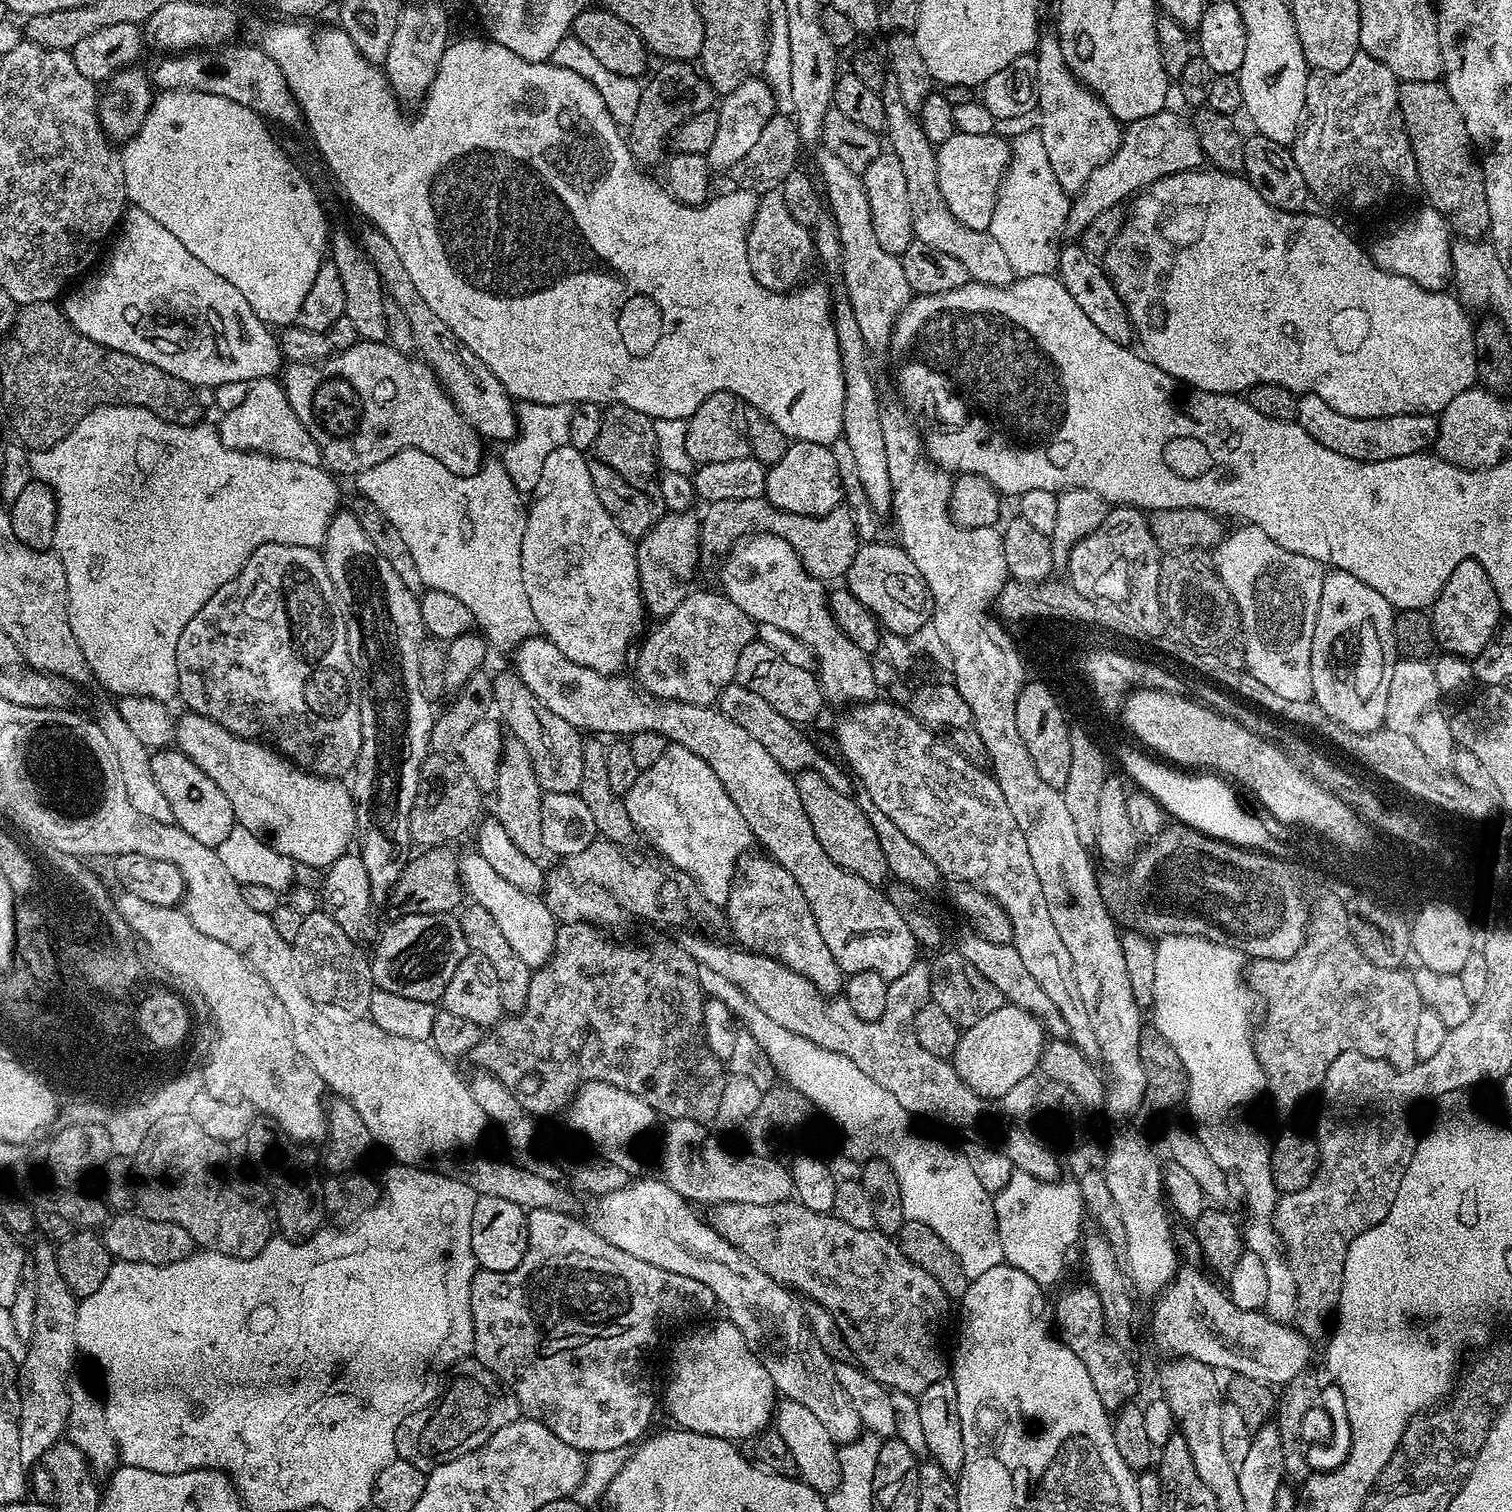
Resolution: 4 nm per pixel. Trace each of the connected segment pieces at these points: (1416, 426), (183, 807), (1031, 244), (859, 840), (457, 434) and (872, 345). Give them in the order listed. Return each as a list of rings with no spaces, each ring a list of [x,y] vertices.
[[[1303,393],[1296,401],[1295,423],[1301,424],[1322,446],[1334,450],[1334,454],[1342,454],[1355,460],[1393,460],[1409,456],[1415,452],[1425,451],[1430,444],[1430,432],[1420,428],[1425,417],[1417,414],[1394,414],[1378,418],[1350,418],[1346,414],[1338,414],[1318,394]]]
[[[156,750],[152,752],[150,770],[156,778],[156,784],[162,786],[166,802],[170,802],[172,818],[177,828],[186,830],[190,838],[198,838],[202,846],[217,849],[236,824],[236,815],[230,806],[230,798],[218,790],[218,786],[198,766],[178,750]]]
[[[1035,131],[1024,132],[1010,144],[1012,159],[1000,182],[1000,193],[996,195],[994,218],[990,218],[988,233],[1002,246],[1006,258],[1010,258],[1010,266],[1017,277],[1051,276],[1058,268],[1058,248],[1052,245],[1052,239],[1059,237],[1067,218],[1070,196],[1058,182],[1054,166],[1050,166],[1050,158],[1046,154],[1046,146],[1042,146],[1042,138]]]
[[[806,768],[799,775],[796,774],[794,779],[803,810],[810,819],[815,837],[822,844],[826,854],[830,855],[831,860],[847,872],[857,873],[863,881],[877,886],[883,885],[890,874],[886,858],[878,841],[878,835],[865,812],[859,807],[857,799],[849,798],[834,790],[813,768]]]
[[[360,340],[320,363],[289,363],[283,369],[282,395],[292,407],[298,422],[302,422],[310,438],[314,438],[320,448],[321,461],[333,473],[341,477],[355,477],[370,470],[370,466],[378,466],[378,462],[384,462],[404,448],[417,448],[430,454],[455,476],[472,476],[481,471],[480,459],[484,456],[485,445],[480,433],[475,432],[464,415],[456,409],[456,403],[445,392],[438,376],[436,380],[431,366],[416,359],[402,354],[387,342]]]
[[[829,152],[823,155],[818,162],[822,172],[820,180],[841,242],[840,274],[844,276],[844,292],[855,312],[866,346],[872,350],[885,349],[889,345],[897,319],[912,299],[912,291],[906,281],[906,274],[902,271],[899,257],[884,251],[877,241],[863,179],[836,155]]]

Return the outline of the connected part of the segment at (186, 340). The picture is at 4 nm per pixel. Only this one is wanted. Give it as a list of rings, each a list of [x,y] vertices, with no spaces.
[[[129,207],[118,225],[115,240],[116,245],[104,269],[93,280],[85,279],[85,284],[77,292],[69,291],[63,297],[62,311],[74,330],[104,348],[130,354],[144,364],[158,366],[189,386],[201,384],[208,390],[215,390],[219,384],[228,382],[248,384],[281,371],[282,355],[277,337],[261,320],[260,313],[252,309],[250,302],[246,302],[246,298],[242,298],[240,291],[230,286],[226,278],[198,262],[198,258],[194,258],[194,254],[190,254],[190,250],[186,250],[186,246],[182,246],[166,226],[162,226],[162,222],[154,222],[154,218],[141,208]]]

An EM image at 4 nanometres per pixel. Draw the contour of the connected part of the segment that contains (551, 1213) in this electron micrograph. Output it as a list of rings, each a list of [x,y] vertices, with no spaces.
[[[554,1208],[531,1209],[528,1212],[528,1249],[522,1262],[518,1262],[518,1266],[514,1266],[514,1270],[509,1272],[477,1271],[470,1286],[472,1352],[475,1360],[488,1368],[512,1393],[519,1402],[523,1415],[529,1420],[536,1420],[539,1424],[546,1425],[550,1431],[558,1434],[558,1438],[562,1438],[562,1442],[566,1442],[566,1446],[574,1446],[585,1454],[594,1451],[614,1451],[619,1448],[627,1449],[635,1445],[649,1431],[648,1423],[652,1420],[656,1400],[658,1404],[658,1392],[652,1389],[652,1372],[648,1369],[648,1355],[651,1354],[652,1347],[659,1342],[660,1335],[667,1328],[672,1328],[683,1320],[692,1320],[695,1316],[704,1316],[711,1308],[715,1309],[716,1295],[714,1290],[710,1290],[710,1286],[702,1286],[702,1282],[694,1278],[686,1278],[686,1274],[674,1274],[670,1270],[662,1270],[662,1266],[642,1262],[642,1258],[634,1258],[634,1254],[626,1254],[626,1250],[618,1250],[618,1246],[612,1246],[610,1242],[606,1242],[606,1238],[599,1236],[595,1228],[585,1221],[584,1225],[582,1221],[575,1220],[566,1213],[567,1211]]]

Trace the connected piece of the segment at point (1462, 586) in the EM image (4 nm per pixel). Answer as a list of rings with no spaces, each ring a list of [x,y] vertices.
[[[1463,560],[1454,568],[1430,612],[1437,647],[1461,658],[1471,658],[1480,653],[1502,619],[1500,599],[1490,582],[1485,568],[1476,560]]]

